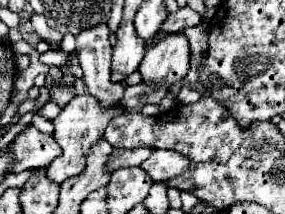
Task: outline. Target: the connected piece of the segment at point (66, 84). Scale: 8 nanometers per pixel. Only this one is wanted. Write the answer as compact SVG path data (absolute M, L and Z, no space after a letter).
M68 57L64 65L60 65L60 69L62 69L62 73L64 73L60 83L54 83L52 77L46 75L46 87L48 87L48 93L50 93L50 101L56 103L60 109L64 109L64 107L68 105L68 101L72 101L74 95L76 95L76 93L74 93L74 83L76 83L78 77L68 71L68 65L72 63L70 59L72 59L72 57Z

